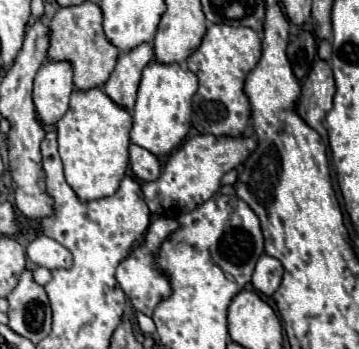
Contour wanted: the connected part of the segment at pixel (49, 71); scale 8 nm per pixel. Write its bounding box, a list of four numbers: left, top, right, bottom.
[34,61,74,125]

